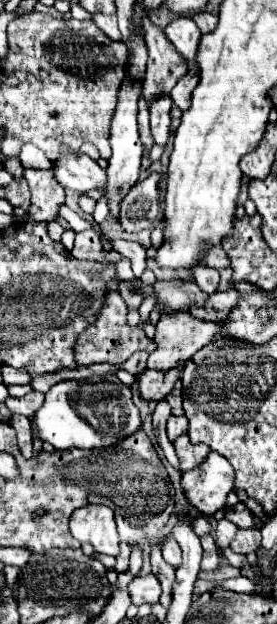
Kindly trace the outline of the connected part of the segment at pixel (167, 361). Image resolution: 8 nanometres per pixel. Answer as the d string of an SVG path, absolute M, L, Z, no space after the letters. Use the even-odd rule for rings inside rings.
M175 312L175 314L161 316L159 322L155 324L155 328L157 328L157 332L155 332L157 350L153 354L149 354L147 368L159 370L159 372L169 372L173 368L181 368L183 362L189 356L193 356L197 350L207 346L209 340L213 340L213 336L219 334L221 322L203 322L203 320L195 318L195 316L191 316L189 312Z

